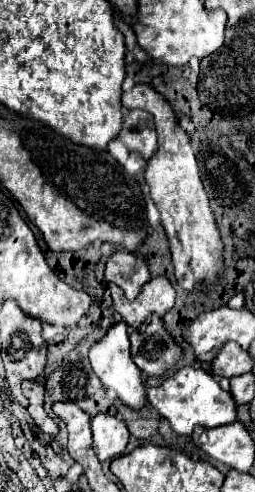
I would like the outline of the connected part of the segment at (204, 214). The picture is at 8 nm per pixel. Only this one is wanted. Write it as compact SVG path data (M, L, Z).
M136 83L132 91L122 93L122 105L126 109L144 109L152 113L156 121L158 151L148 161L146 183L150 187L150 197L158 205L160 221L168 235L178 285L186 291L194 291L202 283L214 283L224 271L222 239L214 223L214 215L208 207L208 197L200 179L196 157L190 147L190 137L178 125L178 117L172 105L146 83Z

